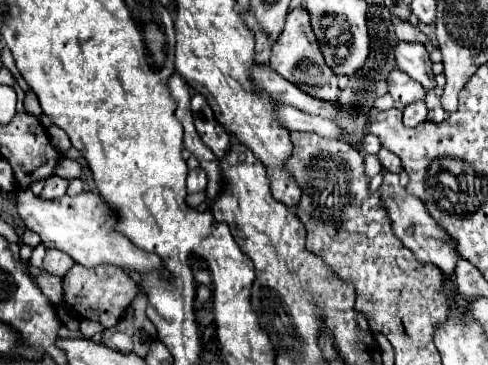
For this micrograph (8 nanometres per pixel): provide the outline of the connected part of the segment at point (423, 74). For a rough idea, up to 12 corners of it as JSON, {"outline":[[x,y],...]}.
{"outline":[[399,42],[395,60],[427,90],[435,88],[429,52],[421,42]]}

